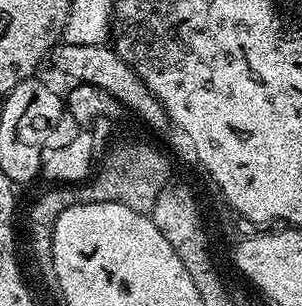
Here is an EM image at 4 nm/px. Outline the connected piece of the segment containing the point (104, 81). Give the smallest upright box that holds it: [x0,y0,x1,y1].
[53,42,169,127]

